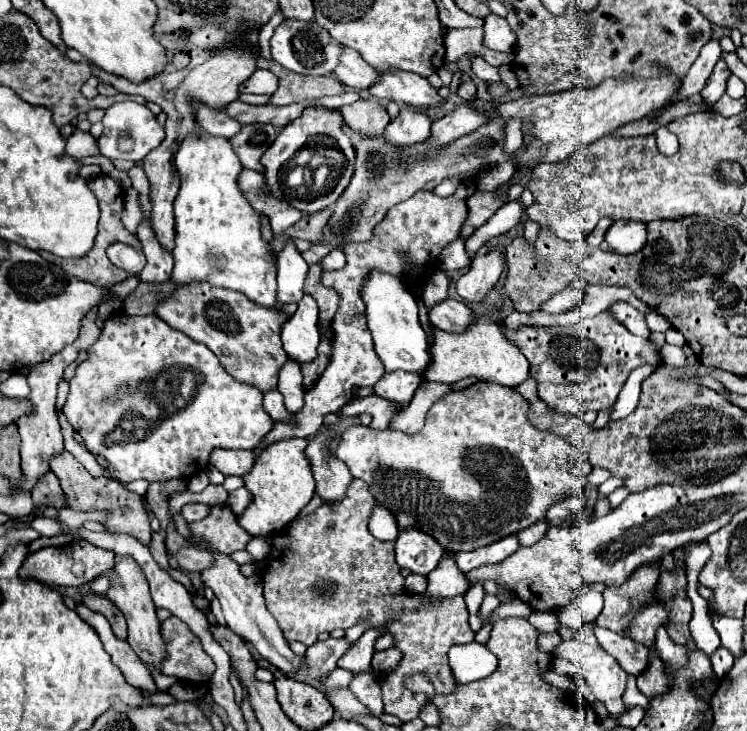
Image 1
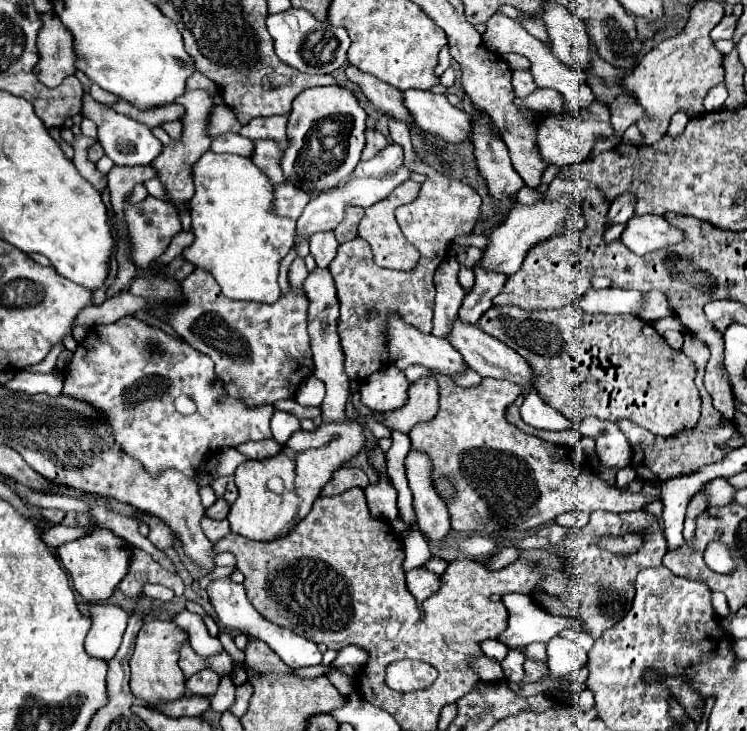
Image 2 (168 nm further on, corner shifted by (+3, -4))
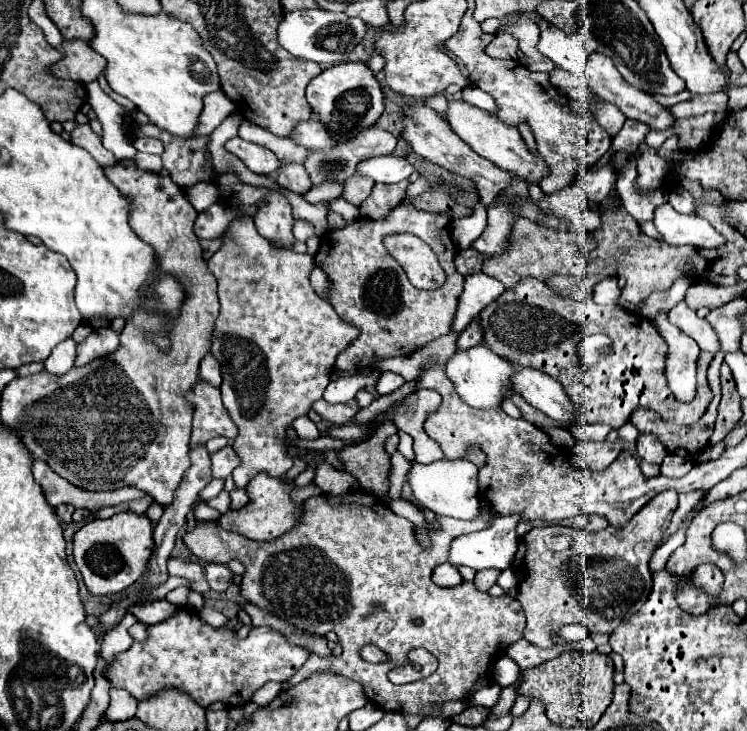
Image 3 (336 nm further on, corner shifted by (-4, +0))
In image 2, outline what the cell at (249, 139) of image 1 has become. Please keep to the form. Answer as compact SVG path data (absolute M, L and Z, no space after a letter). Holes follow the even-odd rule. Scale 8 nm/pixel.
M257 140L255 142L255 152L253 152L253 164L261 168L269 176L271 184L283 184L287 182L285 176L281 174L281 146L273 140Z

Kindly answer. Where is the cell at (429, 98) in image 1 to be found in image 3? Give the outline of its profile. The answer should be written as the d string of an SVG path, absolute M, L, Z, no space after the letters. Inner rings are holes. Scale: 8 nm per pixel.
M452 98L448 100L448 108L446 108L446 120L452 126L452 130L480 156L492 160L496 166L508 170L514 176L524 178L528 184L530 182L538 182L542 180L542 176L546 176L546 164L540 156L532 156L518 132L518 128L512 128L508 124L502 124L496 116L492 116L490 112L476 108L468 102L464 102L462 98Z

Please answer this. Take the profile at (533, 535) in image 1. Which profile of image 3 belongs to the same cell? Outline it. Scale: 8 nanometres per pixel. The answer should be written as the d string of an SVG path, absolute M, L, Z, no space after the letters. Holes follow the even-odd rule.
M488 568L488 570L482 570L482 572L476 574L474 584L480 586L482 590L488 590L492 584L496 584L498 576L500 576L500 570L496 570L496 568Z

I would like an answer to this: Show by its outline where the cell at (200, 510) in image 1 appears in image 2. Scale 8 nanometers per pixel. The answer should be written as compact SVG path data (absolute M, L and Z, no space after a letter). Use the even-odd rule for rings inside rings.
M219 498L211 508L207 508L207 510L205 510L205 516L215 518L215 520L223 520L223 518L227 518L229 510L231 510L231 506L229 506L223 498Z

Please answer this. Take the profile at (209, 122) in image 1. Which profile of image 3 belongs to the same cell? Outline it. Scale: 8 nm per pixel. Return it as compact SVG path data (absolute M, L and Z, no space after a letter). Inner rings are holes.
M230 138L226 144L226 150L232 152L236 158L240 158L246 168L250 168L256 174L274 174L280 166L276 154L260 144L254 142L246 142L242 138Z

